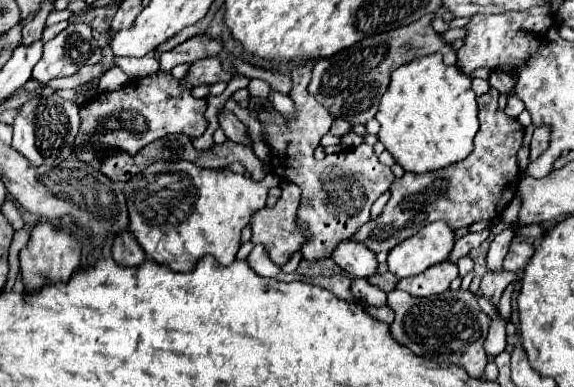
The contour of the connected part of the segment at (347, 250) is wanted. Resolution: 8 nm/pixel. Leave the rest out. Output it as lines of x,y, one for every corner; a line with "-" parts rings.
354,241
338,243
332,259
354,279
368,279
378,271
376,255
368,247
362,247
360,243

